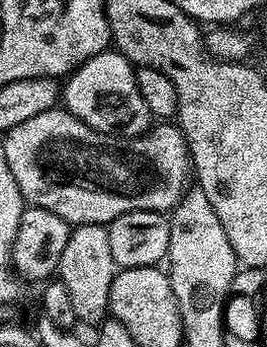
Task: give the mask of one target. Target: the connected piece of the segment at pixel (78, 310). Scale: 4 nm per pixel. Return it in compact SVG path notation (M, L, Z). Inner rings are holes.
M83 223L74 226L67 237L63 257L57 266L59 280L70 294L74 313L82 324L100 324L106 318L111 293L111 281L115 274L115 264L111 257L111 241L108 226L99 223Z

